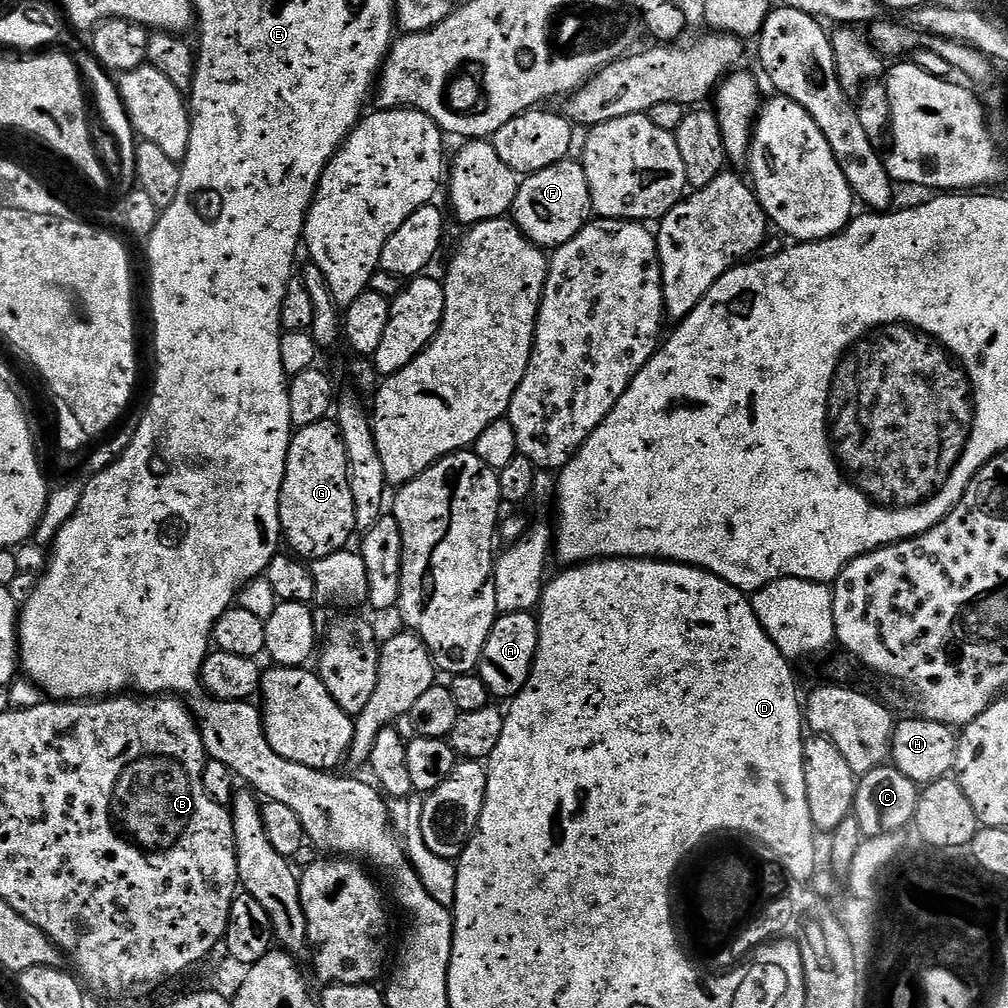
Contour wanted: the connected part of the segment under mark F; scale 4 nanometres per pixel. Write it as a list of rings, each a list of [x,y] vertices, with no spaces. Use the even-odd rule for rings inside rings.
[[[575,159],[560,160],[546,170],[525,175],[520,182],[518,198],[510,213],[511,219],[528,240],[545,250],[555,250],[570,242],[589,223],[592,195],[586,182],[583,163]]]

